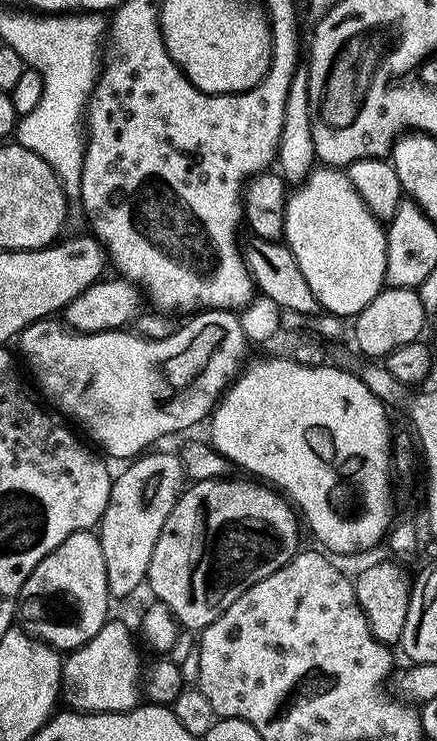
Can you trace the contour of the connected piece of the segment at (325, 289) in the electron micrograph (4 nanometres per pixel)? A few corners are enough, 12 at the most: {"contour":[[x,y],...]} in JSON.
{"contour":[[316,166],[284,206],[287,248],[325,313],[385,287],[386,228]]}

